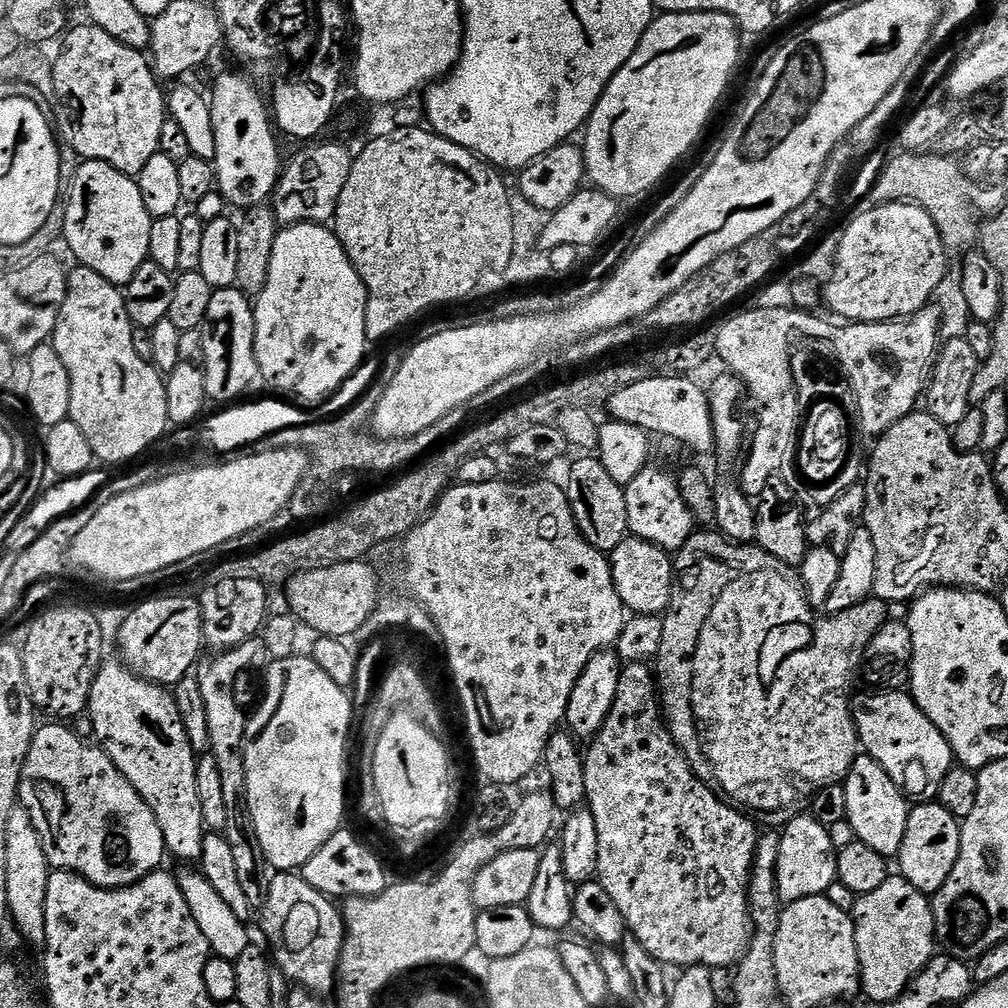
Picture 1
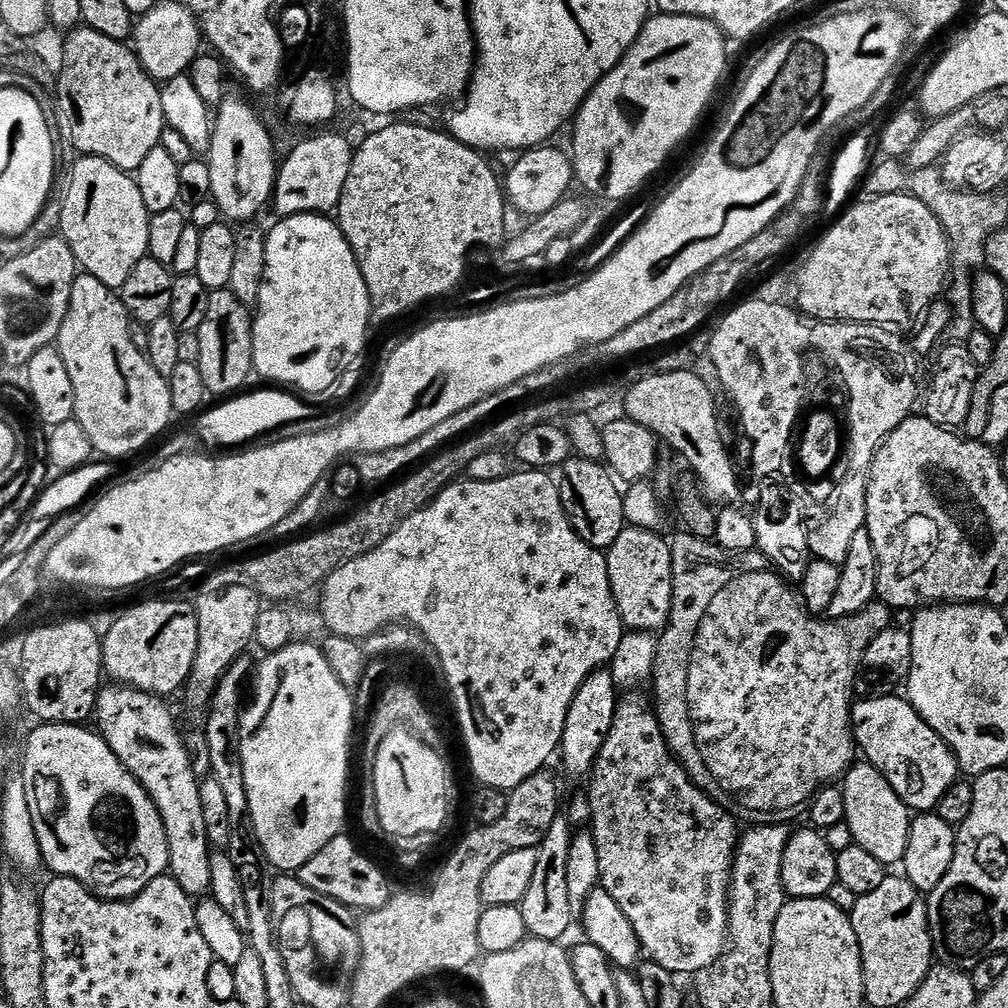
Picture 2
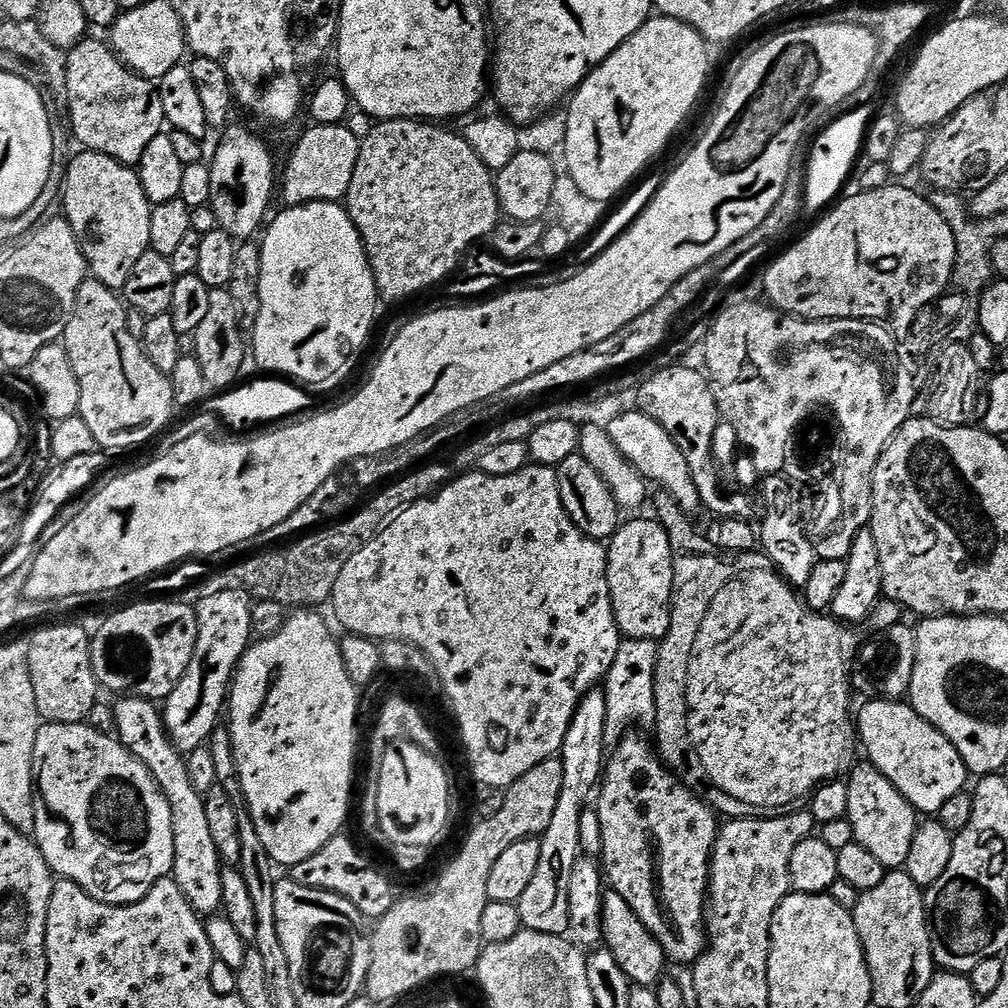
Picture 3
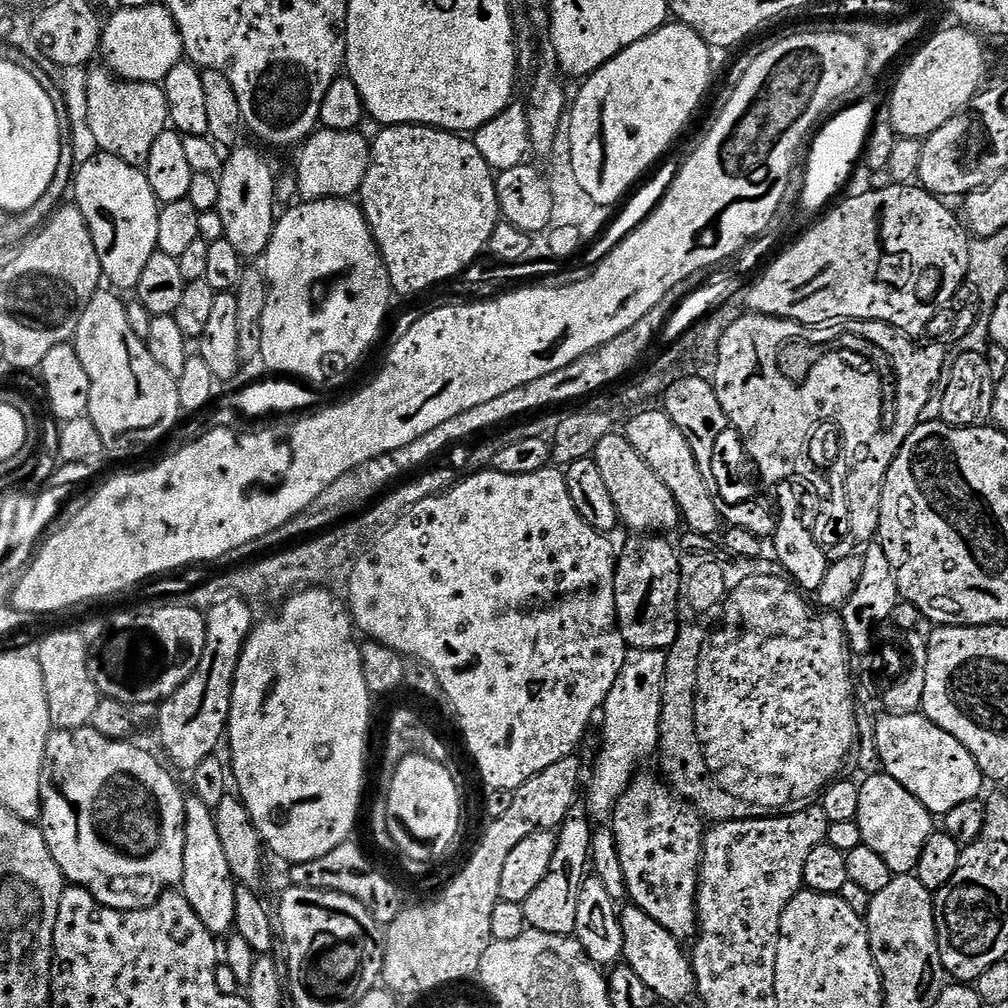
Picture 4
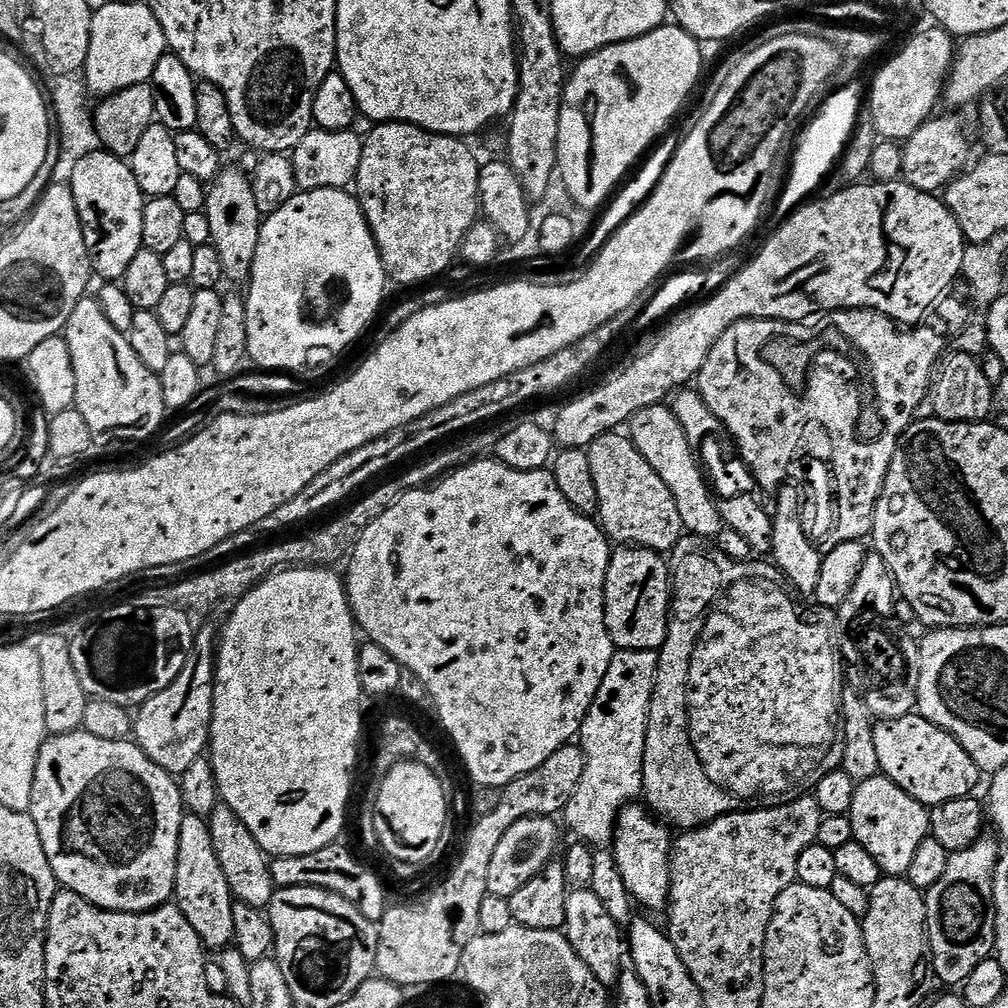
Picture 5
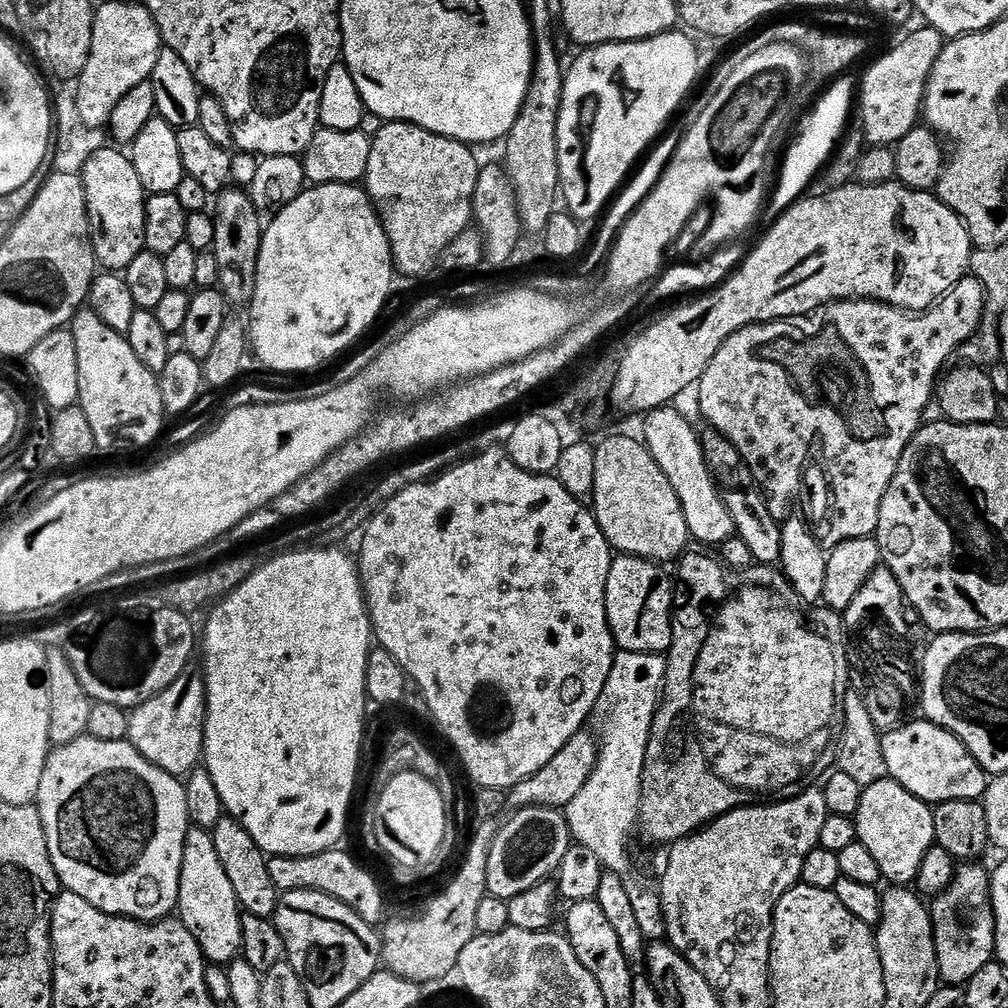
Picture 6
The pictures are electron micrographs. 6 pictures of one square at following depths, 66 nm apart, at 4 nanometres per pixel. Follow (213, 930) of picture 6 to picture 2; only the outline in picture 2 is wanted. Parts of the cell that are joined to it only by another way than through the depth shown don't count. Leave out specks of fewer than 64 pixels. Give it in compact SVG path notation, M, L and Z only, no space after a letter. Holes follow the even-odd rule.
M104 686L96 700L98 731L130 772L140 780L158 806L168 838L168 867L186 895L200 898L211 889L213 845L208 843L206 818L202 816L200 780L192 769L192 753L180 737L176 720L165 701L131 686Z

